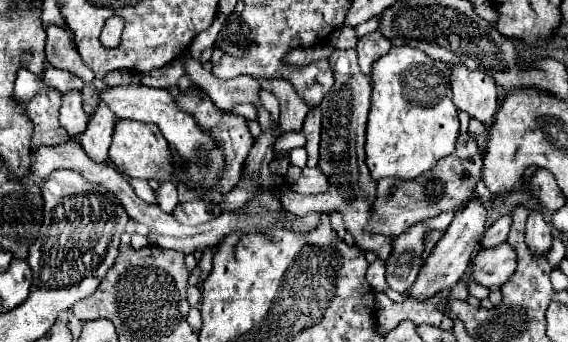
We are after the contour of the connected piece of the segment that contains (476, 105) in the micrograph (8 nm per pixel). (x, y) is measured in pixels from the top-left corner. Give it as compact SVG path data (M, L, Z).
M455 65L449 83L457 109L467 111L483 125L493 123L497 111L497 85L491 75L481 69L471 71L465 65Z

